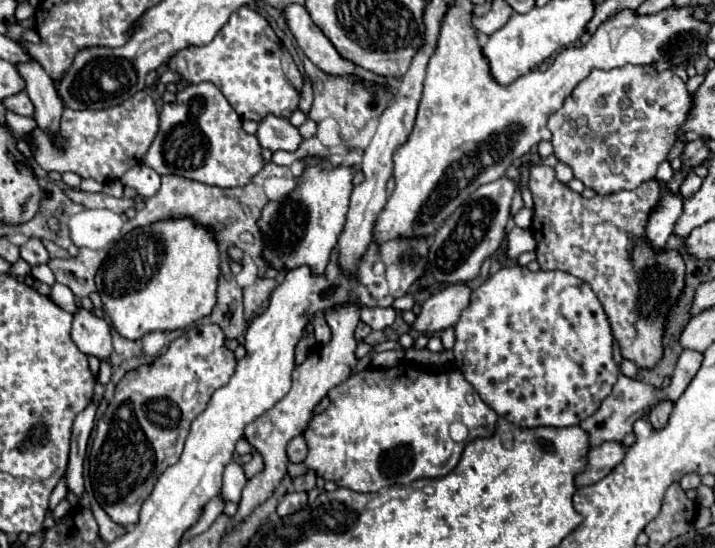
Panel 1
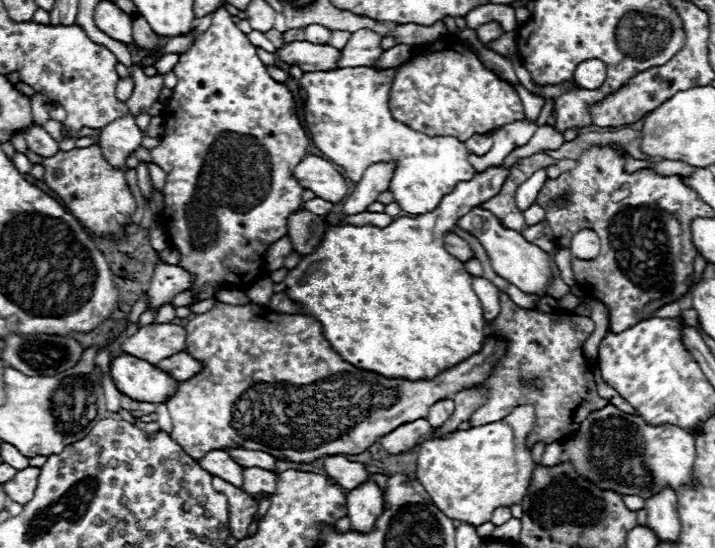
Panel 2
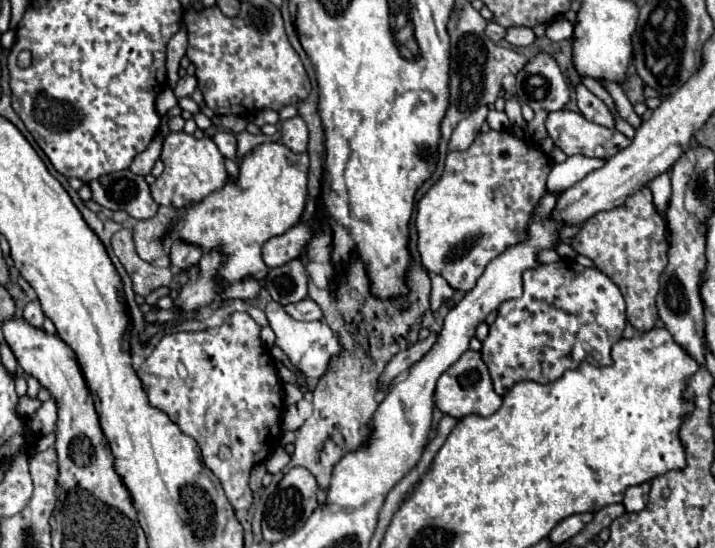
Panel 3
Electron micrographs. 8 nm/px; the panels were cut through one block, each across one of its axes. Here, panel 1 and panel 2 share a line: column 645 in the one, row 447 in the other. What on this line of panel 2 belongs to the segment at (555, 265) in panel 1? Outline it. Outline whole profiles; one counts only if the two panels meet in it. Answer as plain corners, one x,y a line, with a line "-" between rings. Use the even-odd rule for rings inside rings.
218,302
210,312
198,314
188,322
186,352
202,362
202,370
190,380
180,382
176,394
166,400
172,418
170,436
184,448
184,452
188,452
194,460
200,460
210,450
254,448
272,454
276,460
310,464
324,456
360,454
380,436
392,432
392,428
408,420
426,418
436,400
452,398
456,392
468,390
486,380
488,372
492,372
492,368
500,362
500,356
504,356
506,342
500,336
490,336
478,354
470,356
452,370
446,370
434,380
410,382
402,378
384,378
376,372
360,370
348,364
332,350
328,340
324,340
322,324
308,314
278,314
260,304
228,306
-
260,384
274,384
282,388
252,388

